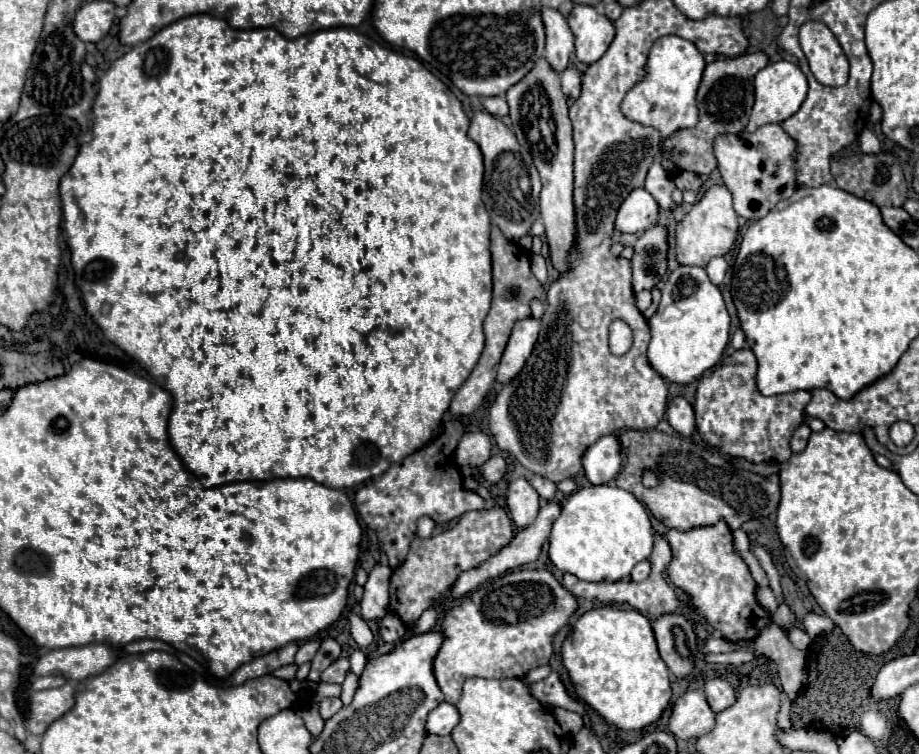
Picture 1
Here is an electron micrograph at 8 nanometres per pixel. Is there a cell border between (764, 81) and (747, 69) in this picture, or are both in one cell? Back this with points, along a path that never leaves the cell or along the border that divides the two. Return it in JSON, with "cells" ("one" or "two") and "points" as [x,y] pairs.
{"cells":"two","points":[[746,131],[754,105],[753,81],[755,80],[755,75],[757,75],[757,73],[759,73],[761,69],[764,69],[771,61]]}

